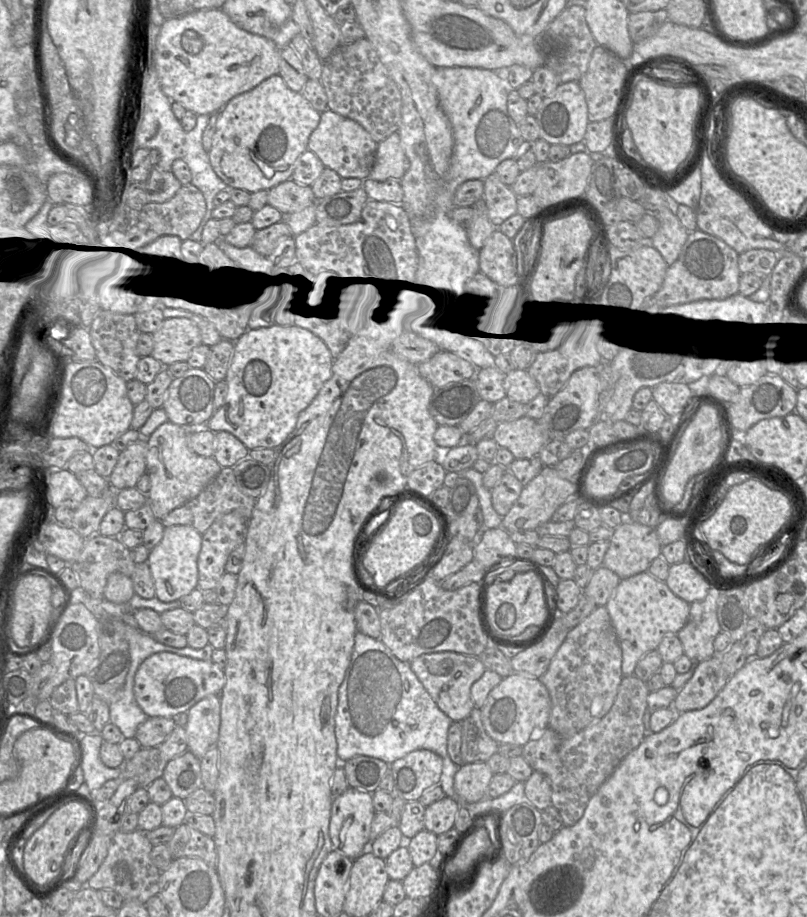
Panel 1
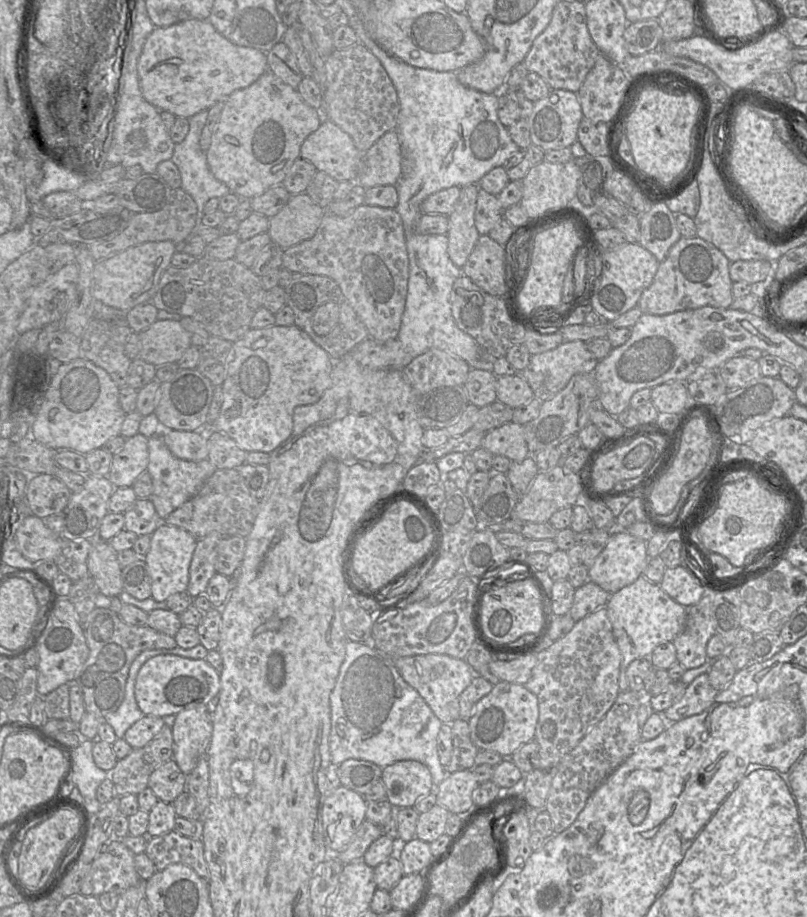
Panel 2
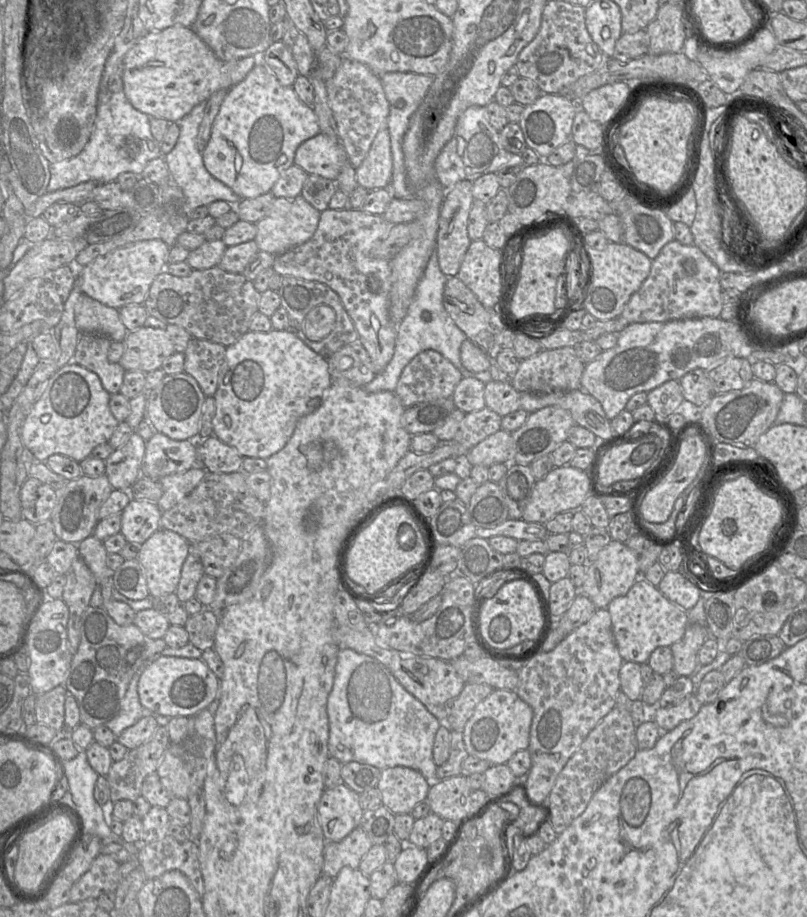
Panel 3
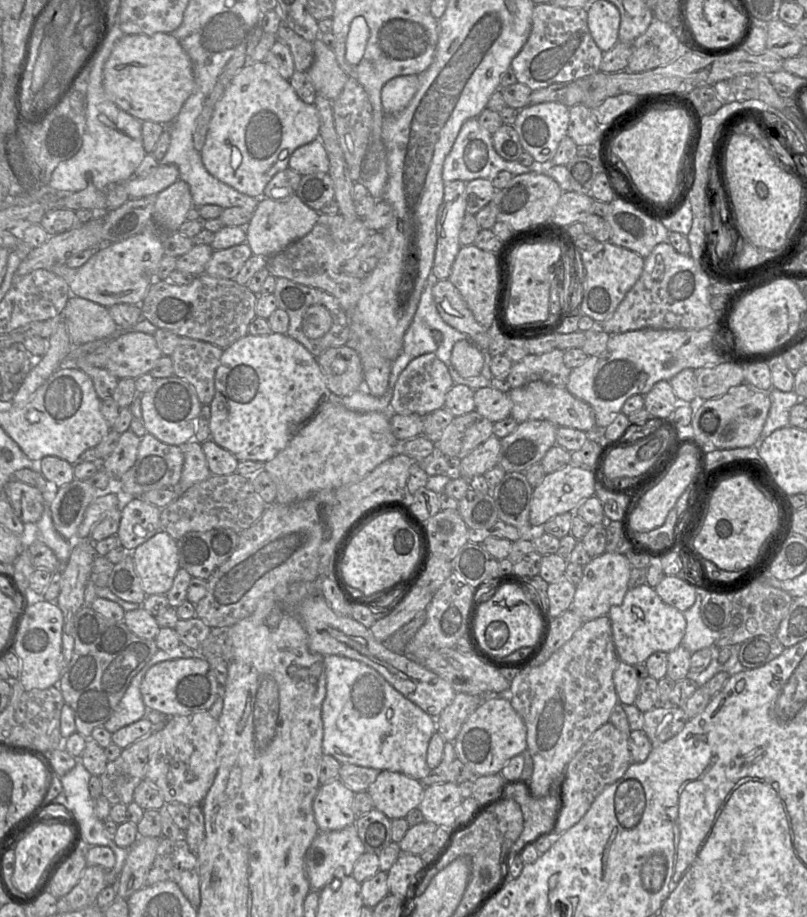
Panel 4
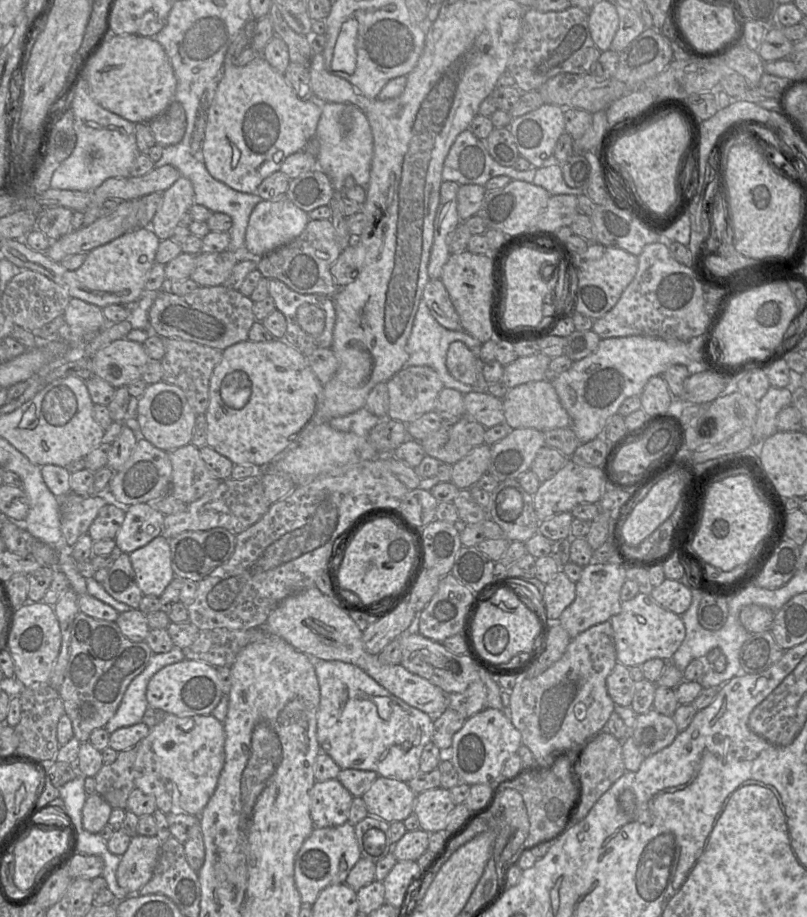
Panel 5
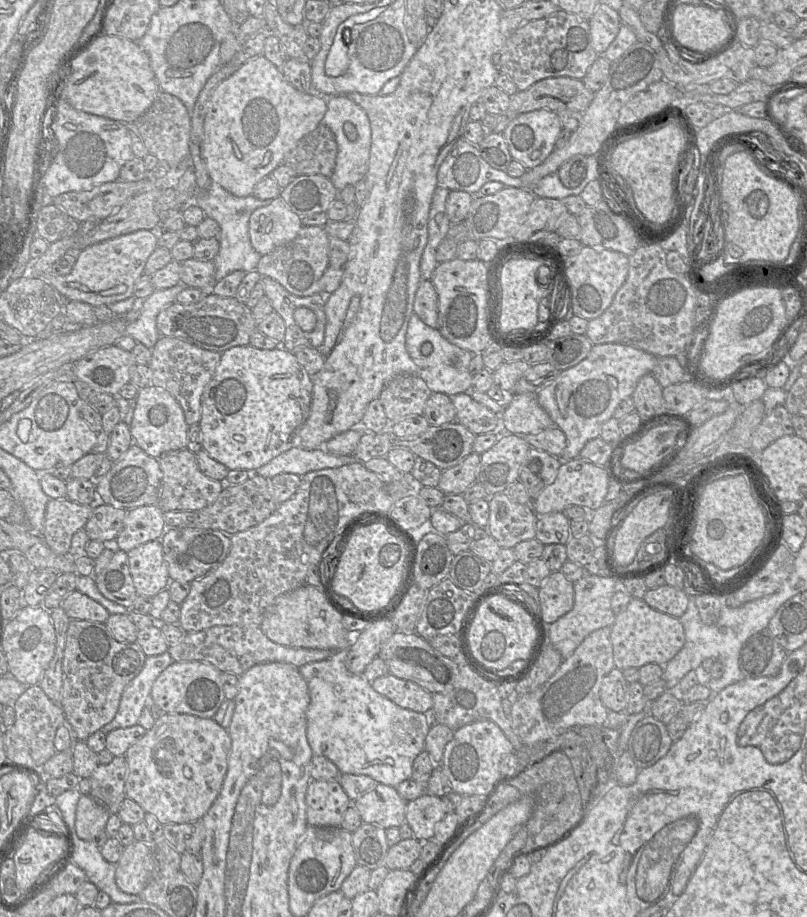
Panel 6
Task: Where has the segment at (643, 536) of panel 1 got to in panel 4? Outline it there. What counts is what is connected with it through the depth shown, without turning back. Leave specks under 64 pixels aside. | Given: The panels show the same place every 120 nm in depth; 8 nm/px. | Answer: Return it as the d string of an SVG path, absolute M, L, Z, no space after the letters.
M605 551L597 557L593 557L583 568L583 576L579 584L576 585L570 609L584 621L607 615L611 606L622 603L629 589L631 570L630 562L624 554Z

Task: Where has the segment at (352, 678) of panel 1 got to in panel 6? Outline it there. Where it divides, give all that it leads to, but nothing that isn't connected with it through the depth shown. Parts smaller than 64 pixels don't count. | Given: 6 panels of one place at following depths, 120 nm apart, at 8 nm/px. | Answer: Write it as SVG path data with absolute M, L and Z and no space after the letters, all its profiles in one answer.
M343 653L306 663L299 667L309 689L310 703L306 711L307 738L314 755L331 760L340 774L368 775L379 783L397 786L411 779L412 765L418 754L425 750L426 736L432 721L432 709L424 713L403 708L386 696L378 693L362 674L353 674L347 669Z

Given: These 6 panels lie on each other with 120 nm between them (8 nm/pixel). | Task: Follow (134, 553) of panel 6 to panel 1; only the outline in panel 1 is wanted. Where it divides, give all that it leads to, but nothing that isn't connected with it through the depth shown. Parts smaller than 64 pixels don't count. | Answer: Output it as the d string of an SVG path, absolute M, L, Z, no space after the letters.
M187 525L165 527L162 540L150 550L147 563L154 581L156 598L161 602L177 601L197 587L197 561L202 545L202 535Z

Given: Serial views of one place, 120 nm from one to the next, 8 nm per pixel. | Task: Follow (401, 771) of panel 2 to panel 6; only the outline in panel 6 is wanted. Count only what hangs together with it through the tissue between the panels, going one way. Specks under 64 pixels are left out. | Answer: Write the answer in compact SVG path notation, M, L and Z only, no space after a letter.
M382 783L352 801L363 823L374 823L385 829L400 827L406 821L407 803L395 787Z

